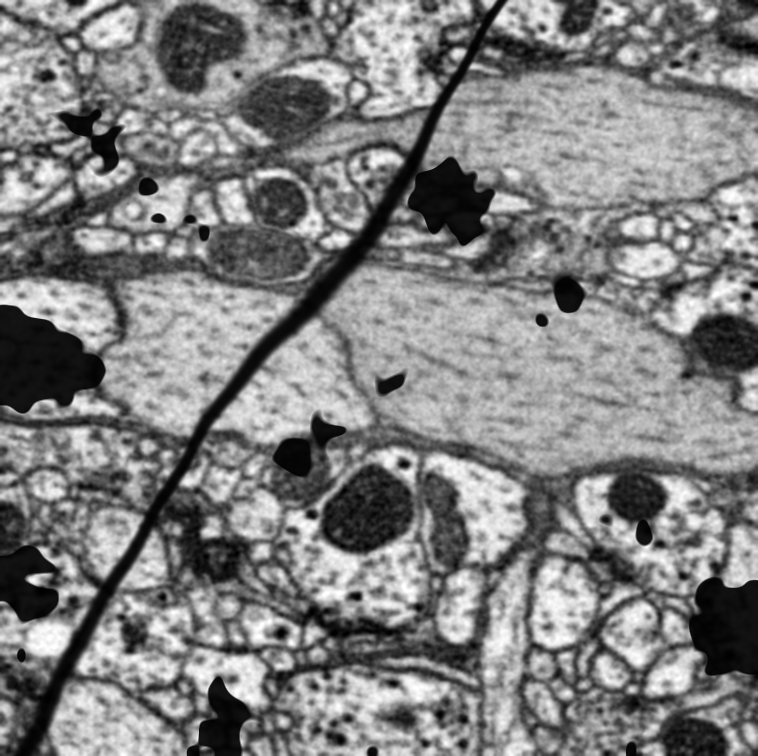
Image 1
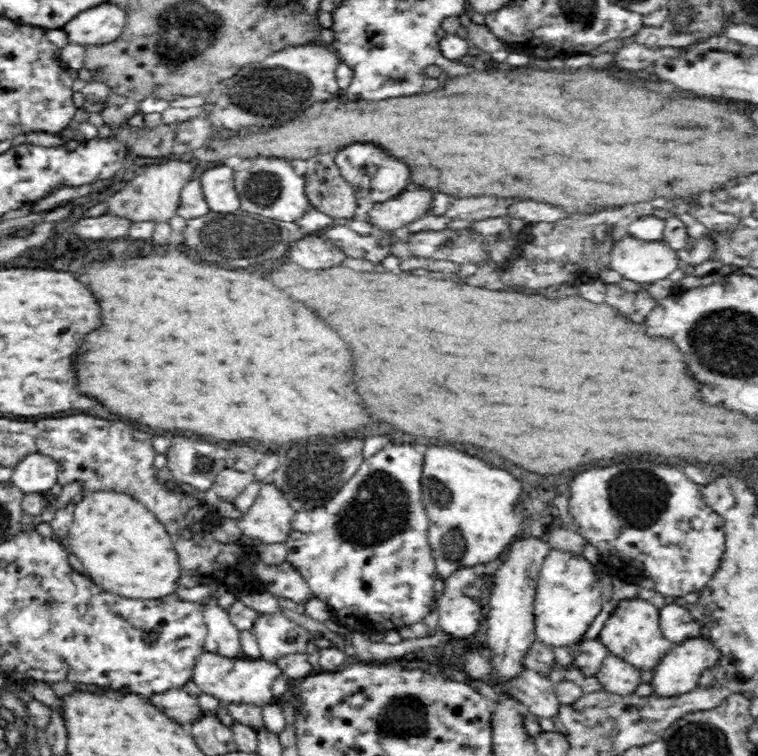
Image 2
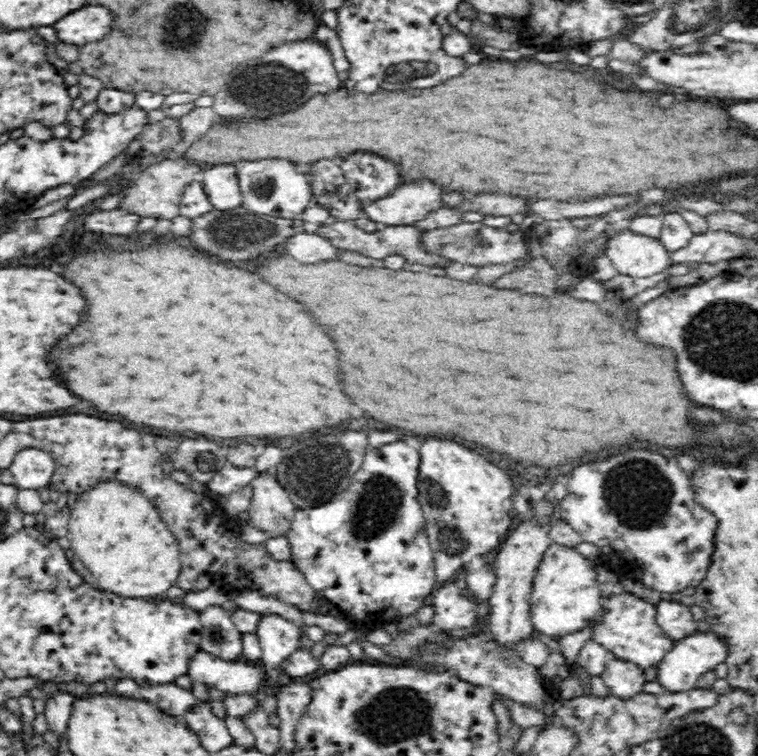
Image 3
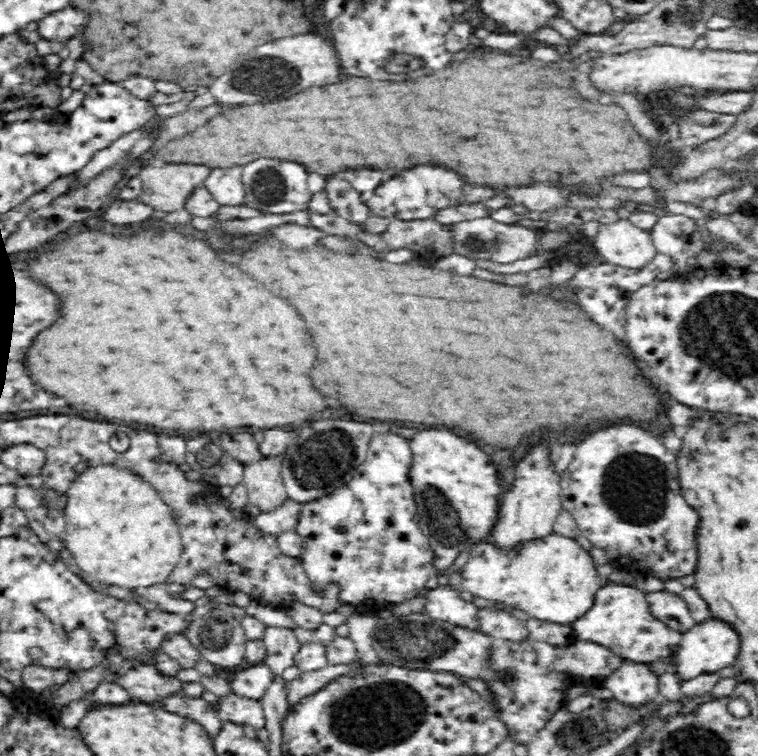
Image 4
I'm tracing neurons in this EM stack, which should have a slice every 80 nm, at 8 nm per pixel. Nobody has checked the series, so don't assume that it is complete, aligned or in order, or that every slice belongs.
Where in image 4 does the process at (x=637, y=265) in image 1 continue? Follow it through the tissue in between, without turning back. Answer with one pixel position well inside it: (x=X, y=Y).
(x=621, y=243)

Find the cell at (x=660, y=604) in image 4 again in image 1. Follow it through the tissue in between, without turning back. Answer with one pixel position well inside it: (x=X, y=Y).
(x=677, y=630)

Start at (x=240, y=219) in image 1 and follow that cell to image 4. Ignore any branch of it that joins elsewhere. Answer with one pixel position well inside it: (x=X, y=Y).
(x=226, y=184)

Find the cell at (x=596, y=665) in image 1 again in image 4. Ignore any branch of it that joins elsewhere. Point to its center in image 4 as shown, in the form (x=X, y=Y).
(x=636, y=685)

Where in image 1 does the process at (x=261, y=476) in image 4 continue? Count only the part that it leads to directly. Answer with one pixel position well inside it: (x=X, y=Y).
(x=257, y=518)

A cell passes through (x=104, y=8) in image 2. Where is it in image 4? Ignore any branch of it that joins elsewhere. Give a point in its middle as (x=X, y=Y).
(x=62, y=25)

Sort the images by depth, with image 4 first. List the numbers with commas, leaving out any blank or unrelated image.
4, 3, 2, 1

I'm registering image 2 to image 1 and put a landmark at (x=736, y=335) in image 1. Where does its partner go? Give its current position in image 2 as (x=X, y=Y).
(x=740, y=338)

